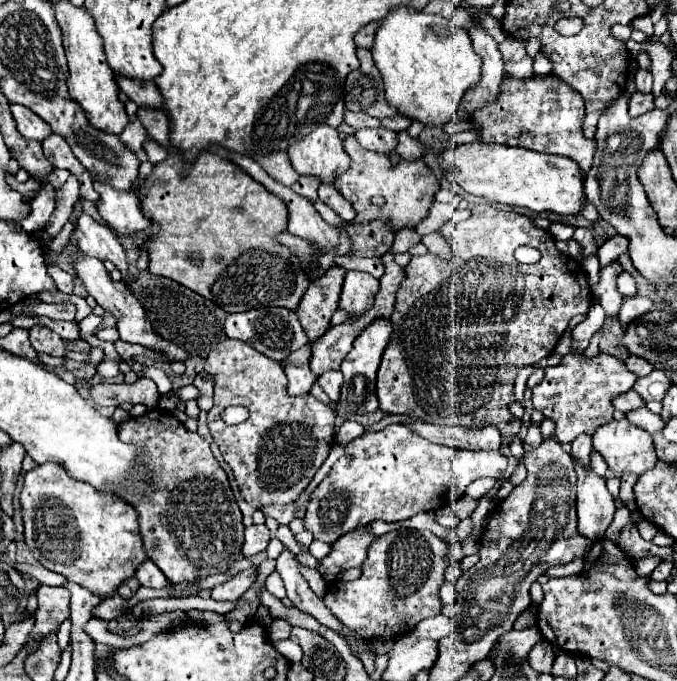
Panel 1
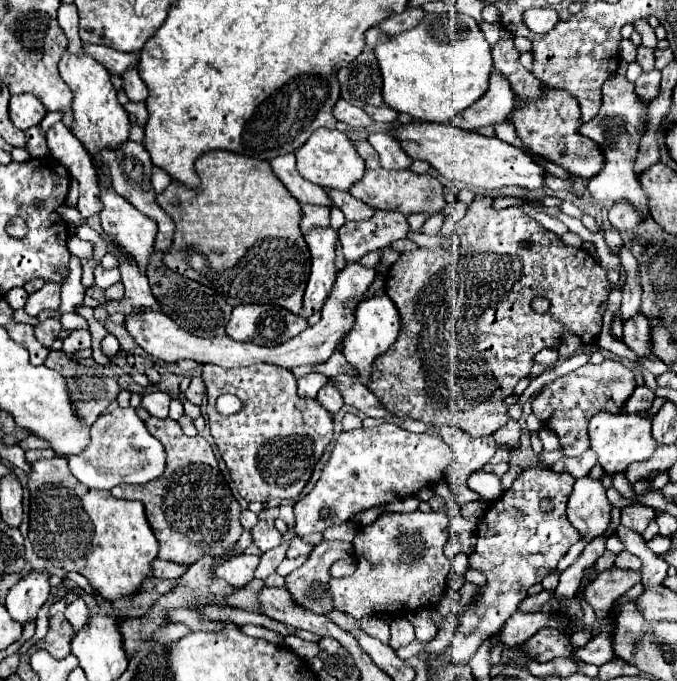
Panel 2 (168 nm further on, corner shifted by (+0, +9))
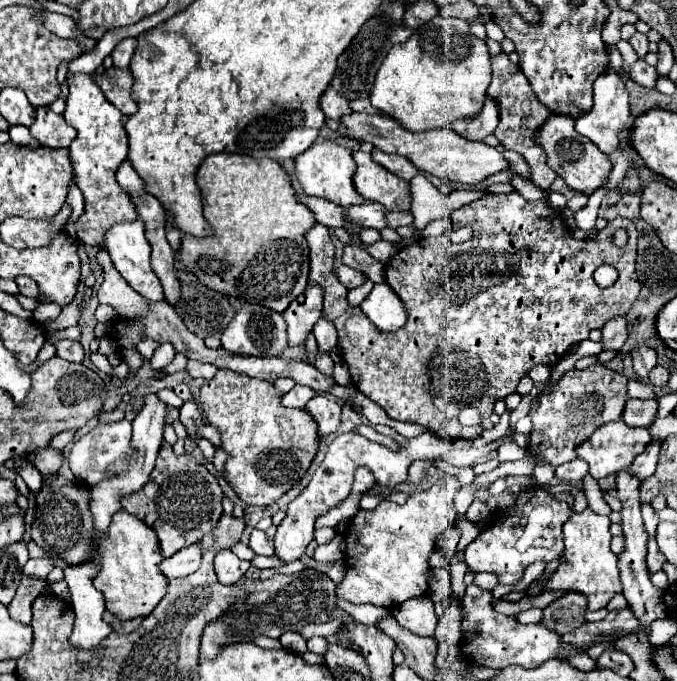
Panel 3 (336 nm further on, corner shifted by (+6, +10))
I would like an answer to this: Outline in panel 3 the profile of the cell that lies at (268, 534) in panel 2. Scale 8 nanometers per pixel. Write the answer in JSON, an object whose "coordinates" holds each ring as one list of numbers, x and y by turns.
{"coordinates":[[258,529,252,531,252,535,250,535,250,547,252,547,252,551,256,555,266,555,266,557,274,555,274,541,264,531,258,531]]}

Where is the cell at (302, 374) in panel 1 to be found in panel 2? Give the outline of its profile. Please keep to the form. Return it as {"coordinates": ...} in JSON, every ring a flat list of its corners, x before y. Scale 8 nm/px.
{"coordinates":[[310,372,302,378,298,378,298,394,300,396,308,396,308,398,316,398,318,390,328,382,328,378,324,374,318,372]]}

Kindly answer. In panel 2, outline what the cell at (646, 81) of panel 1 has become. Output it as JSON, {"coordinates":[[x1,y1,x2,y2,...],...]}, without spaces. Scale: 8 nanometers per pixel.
{"coordinates":[[638,46,638,56,636,56,636,62,642,66,642,70,654,70,654,50,652,48,644,48,644,46]]}

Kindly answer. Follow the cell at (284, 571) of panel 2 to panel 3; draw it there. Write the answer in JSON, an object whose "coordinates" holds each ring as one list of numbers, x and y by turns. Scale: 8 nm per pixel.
{"coordinates":[[336,535,332,543,320,545,314,553,316,561,340,561,344,559,344,537]]}

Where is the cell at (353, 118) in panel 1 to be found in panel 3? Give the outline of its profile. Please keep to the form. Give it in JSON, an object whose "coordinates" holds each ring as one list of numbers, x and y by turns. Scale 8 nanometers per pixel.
{"coordinates":[[328,87,322,97,320,97,320,109,324,111,326,117,334,119,334,121,340,121,342,115,350,115,352,109,348,105,348,99,346,97,340,97,332,87]]}

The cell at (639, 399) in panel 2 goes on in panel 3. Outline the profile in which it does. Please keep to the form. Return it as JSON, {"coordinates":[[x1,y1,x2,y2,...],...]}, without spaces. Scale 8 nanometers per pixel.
{"coordinates":[[628,399,626,409,622,413,622,421,630,427,650,427,656,417,658,403,656,399]]}

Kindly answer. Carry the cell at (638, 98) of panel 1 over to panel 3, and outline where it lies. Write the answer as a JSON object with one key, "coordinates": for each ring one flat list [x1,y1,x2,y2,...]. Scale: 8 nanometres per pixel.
{"coordinates":[[638,59,638,61,630,67,630,77,632,77,638,85,642,85,642,87,654,87,658,73,656,73,656,69,650,67,644,59]]}

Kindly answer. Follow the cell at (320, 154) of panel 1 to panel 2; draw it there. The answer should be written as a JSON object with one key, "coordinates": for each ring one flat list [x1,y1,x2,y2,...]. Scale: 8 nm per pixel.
{"coordinates":[[316,130,304,146,300,146,296,152,298,160,298,172,310,180,312,184,324,186,324,188,338,188,338,190,348,190,350,184,358,182,364,176,364,162,358,156,356,148,348,140,348,136,340,130]]}

